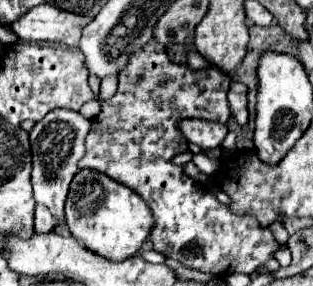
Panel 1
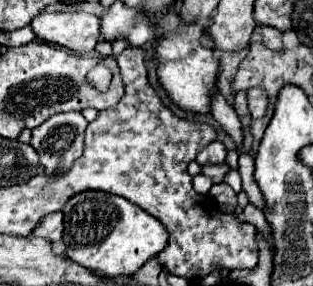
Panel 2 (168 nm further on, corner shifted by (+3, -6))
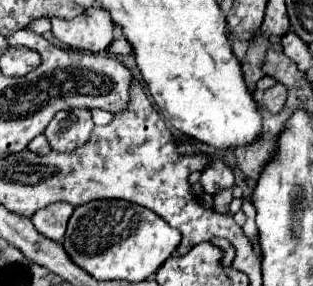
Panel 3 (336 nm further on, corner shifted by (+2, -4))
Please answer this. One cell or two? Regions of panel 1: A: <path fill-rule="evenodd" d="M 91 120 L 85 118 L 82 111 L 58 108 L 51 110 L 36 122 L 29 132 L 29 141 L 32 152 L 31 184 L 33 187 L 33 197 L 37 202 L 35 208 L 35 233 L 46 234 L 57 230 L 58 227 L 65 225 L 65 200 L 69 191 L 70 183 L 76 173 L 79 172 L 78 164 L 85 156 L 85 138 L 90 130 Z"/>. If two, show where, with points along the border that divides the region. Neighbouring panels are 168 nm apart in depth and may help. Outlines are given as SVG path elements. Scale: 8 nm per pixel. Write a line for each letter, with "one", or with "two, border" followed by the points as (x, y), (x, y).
A: two, border (37, 204), (40, 203), (49, 210), (58, 226)

